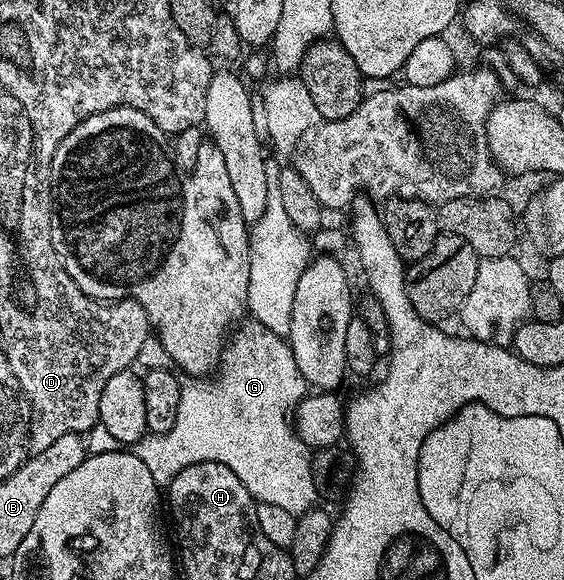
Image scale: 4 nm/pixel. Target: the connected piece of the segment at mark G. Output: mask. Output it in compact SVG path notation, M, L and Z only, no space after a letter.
M253 319L243 320L233 330L232 336L226 342L226 348L222 350L222 359L219 361L218 368L212 377L214 382L211 385L202 385L206 383L183 384L180 411L176 411L176 423L172 427L172 431L168 431L164 437L158 437L155 433L146 433L142 438L134 442L132 452L136 455L136 459L140 459L140 463L144 463L144 467L148 467L152 479L159 487L169 486L172 478L180 471L184 471L184 467L192 467L196 463L220 463L224 467L228 467L228 471L232 471L236 475L236 479L240 479L240 483L244 483L244 487L248 487L248 491L254 496L255 502L272 503L272 507L281 507L283 511L295 515L301 515L315 508L319 495L312 479L312 463L310 462L312 451L298 438L293 420L291 420L292 414L297 410L303 397L307 396L308 386L306 380L300 375L300 367L296 367L296 359L292 355L289 344L283 338L281 341L277 337L278 335L275 330L264 328L259 321Z

